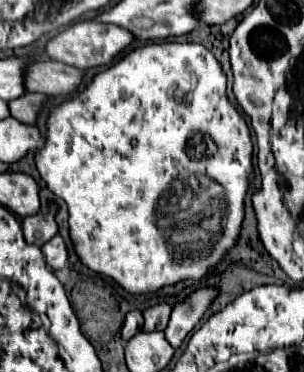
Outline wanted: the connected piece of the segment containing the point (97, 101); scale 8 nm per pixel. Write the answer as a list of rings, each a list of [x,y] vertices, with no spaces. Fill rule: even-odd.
[[[158,43],[130,51],[116,65],[98,73],[82,93],[50,113],[46,139],[36,151],[36,167],[50,191],[62,197],[68,205],[70,235],[82,263],[96,273],[110,275],[130,293],[146,293],[164,285],[172,285],[176,281],[202,279],[208,269],[214,267],[236,243],[244,219],[244,195],[248,181],[252,179],[252,141],[246,121],[226,97],[226,75],[222,73],[220,63],[212,61],[212,53],[198,43]]]

